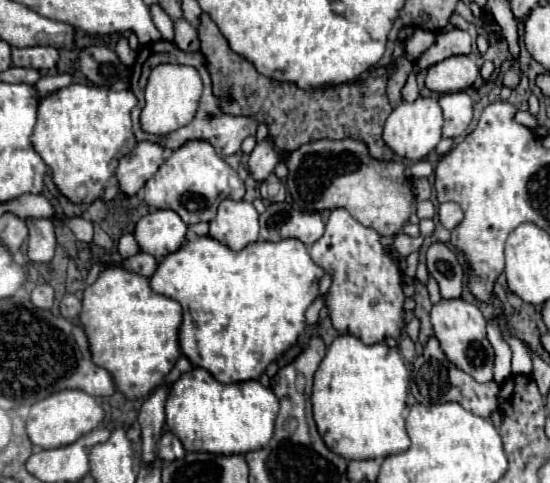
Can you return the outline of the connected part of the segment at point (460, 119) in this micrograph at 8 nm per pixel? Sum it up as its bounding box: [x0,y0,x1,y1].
[438,92,472,138]

